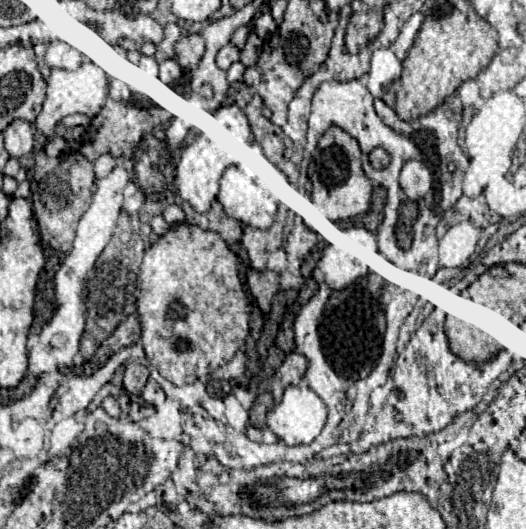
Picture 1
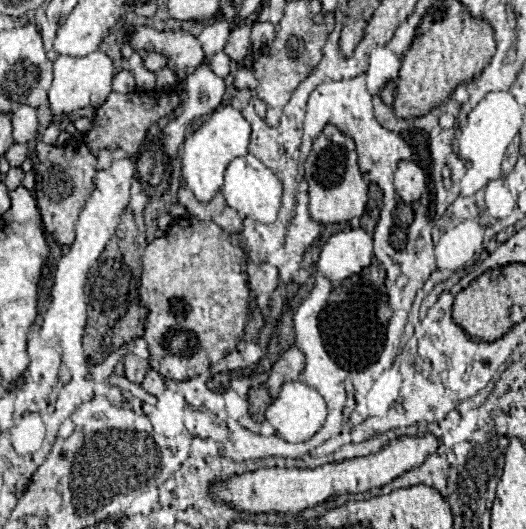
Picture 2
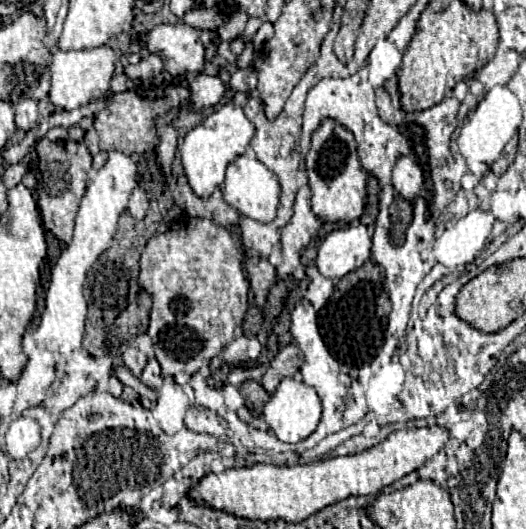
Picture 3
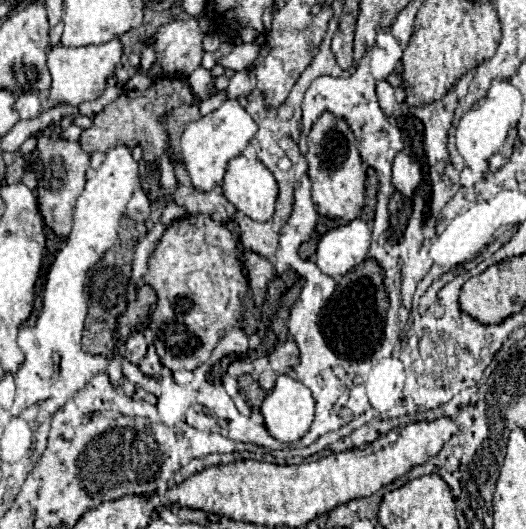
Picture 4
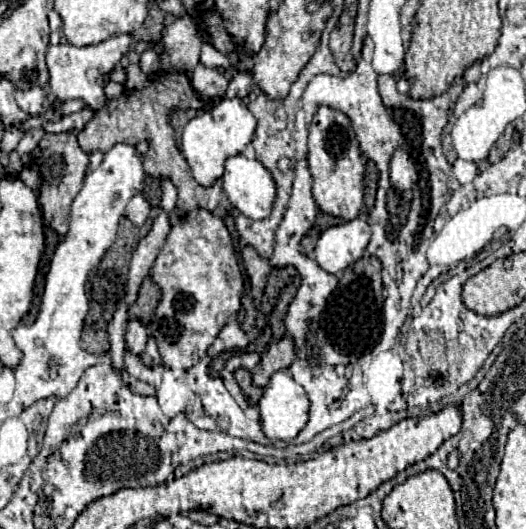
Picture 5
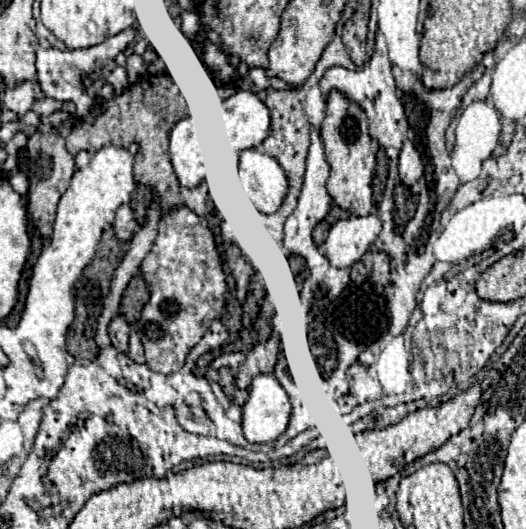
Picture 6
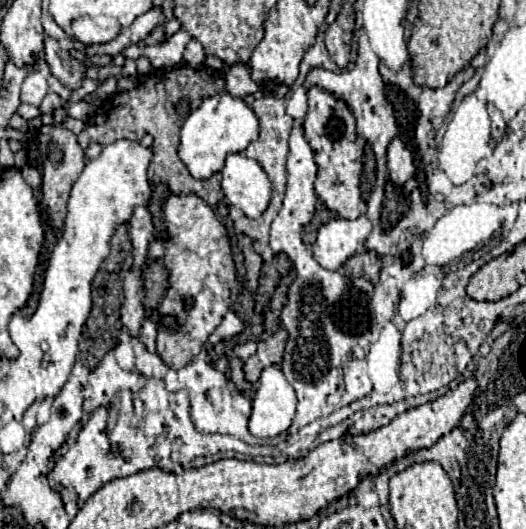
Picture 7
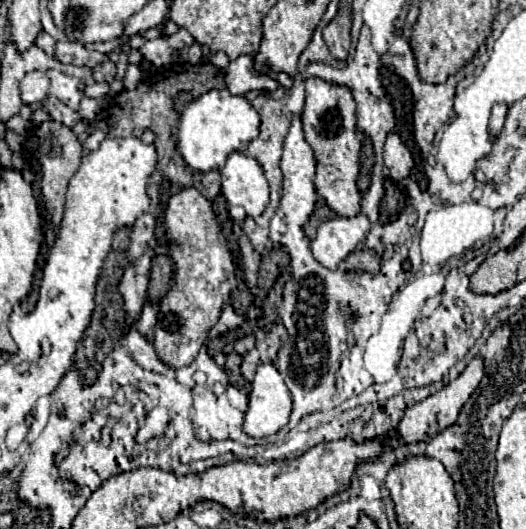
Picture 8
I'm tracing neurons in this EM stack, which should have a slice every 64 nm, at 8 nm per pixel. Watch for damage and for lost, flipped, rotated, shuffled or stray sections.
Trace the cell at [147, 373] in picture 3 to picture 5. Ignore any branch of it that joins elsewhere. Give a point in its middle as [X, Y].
[151, 357]

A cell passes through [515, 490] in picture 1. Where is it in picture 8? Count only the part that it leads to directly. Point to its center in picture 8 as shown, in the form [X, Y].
[521, 454]

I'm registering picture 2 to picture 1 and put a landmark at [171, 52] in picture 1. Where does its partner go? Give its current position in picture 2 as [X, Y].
[166, 58]

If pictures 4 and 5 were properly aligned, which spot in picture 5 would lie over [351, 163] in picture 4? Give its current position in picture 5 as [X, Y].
[351, 163]

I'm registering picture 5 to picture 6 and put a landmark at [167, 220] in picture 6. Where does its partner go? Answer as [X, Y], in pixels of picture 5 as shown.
[181, 215]

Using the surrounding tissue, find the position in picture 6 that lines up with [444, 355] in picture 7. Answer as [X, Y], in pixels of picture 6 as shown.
[457, 350]

